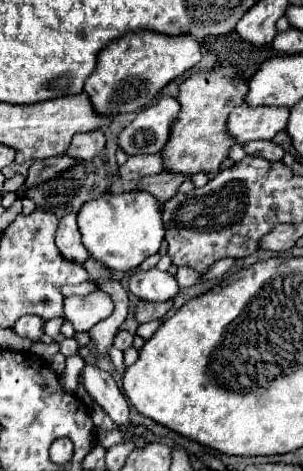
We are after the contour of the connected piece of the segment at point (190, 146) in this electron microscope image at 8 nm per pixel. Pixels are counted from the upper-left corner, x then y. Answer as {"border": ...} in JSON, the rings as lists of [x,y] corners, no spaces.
{"border":[[[220,67],[200,71],[186,79],[180,85],[178,103],[180,113],[170,129],[170,139],[162,149],[162,167],[170,173],[182,173],[182,175],[194,175],[194,173],[216,173],[220,169],[220,163],[228,157],[230,147],[234,145],[234,139],[224,133],[226,131],[226,119],[234,107],[238,107],[244,101],[248,83],[234,71],[234,67]]]}

